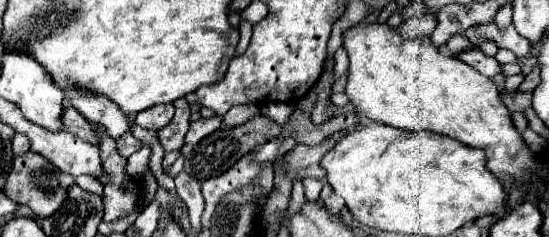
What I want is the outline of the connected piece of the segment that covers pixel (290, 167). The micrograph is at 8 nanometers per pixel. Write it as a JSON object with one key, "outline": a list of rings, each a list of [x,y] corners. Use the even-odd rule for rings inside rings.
{"outline":[[[356,128],[344,130],[344,132],[340,132],[340,134],[334,134],[334,136],[326,138],[326,140],[322,140],[318,146],[296,144],[296,146],[288,152],[288,156],[286,156],[286,160],[284,160],[284,166],[286,166],[288,174],[290,174],[290,178],[294,178],[294,176],[302,176],[302,178],[314,176],[314,178],[320,178],[320,180],[324,182],[324,180],[326,180],[326,172],[320,170],[320,160],[322,160],[322,156],[328,154],[328,150],[332,150],[332,148],[336,146],[336,142],[338,142],[342,136],[346,136],[348,132],[352,132],[352,130],[356,130]]]}

